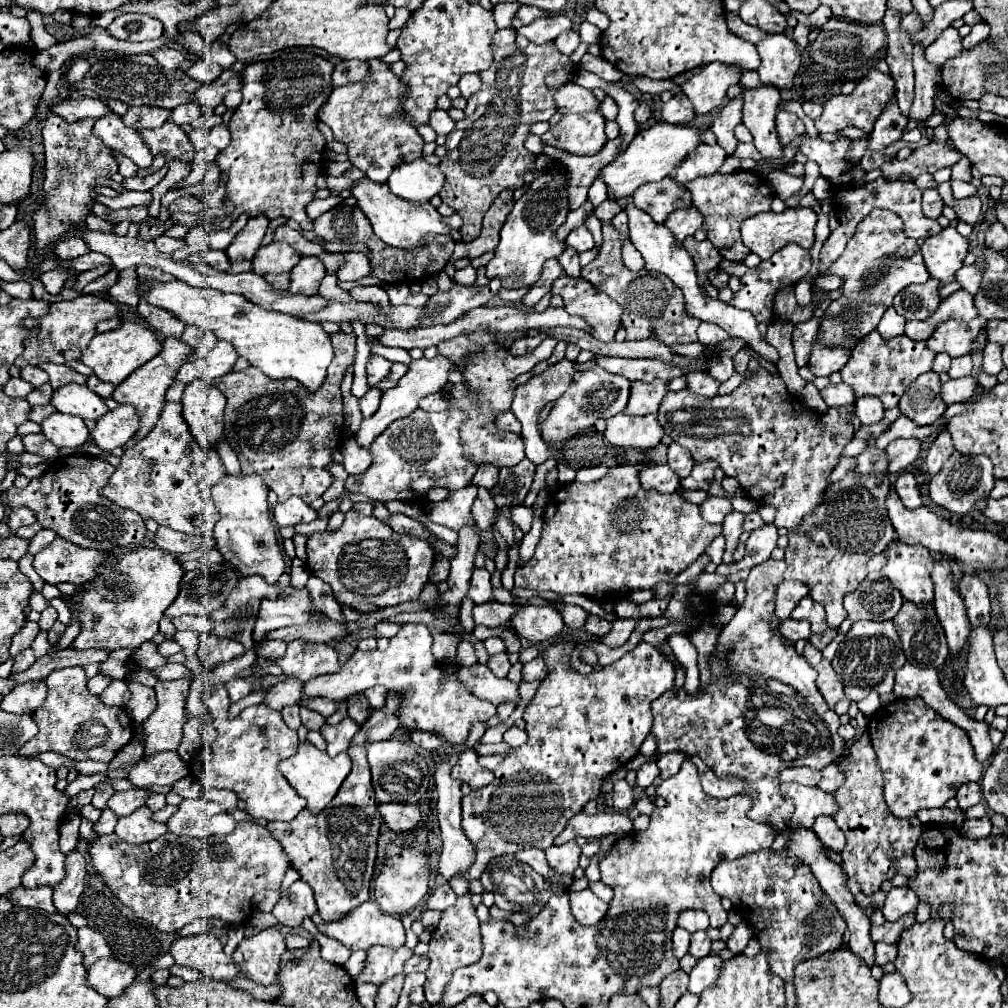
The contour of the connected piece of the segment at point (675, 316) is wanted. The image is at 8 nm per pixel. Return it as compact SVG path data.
M604 223L604 241L598 257L582 267L582 277L590 281L600 293L606 293L622 307L622 325L626 327L626 339L648 339L656 337L666 345L676 343L694 343L698 341L696 329L700 325L700 319L694 319L686 313L686 301L680 291L666 275L654 273L654 271L630 271L622 263L622 239L618 237L618 231L612 227L612 223Z

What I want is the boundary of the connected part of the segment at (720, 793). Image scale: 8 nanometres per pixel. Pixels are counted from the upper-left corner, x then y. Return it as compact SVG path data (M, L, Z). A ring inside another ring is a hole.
M692 755L690 757L694 761L694 765L698 767L698 773L700 773L700 781L702 781L702 787L708 795L716 797L716 799L726 799L726 797L732 797L740 791L744 791L744 779L736 779L736 777L724 777L720 779L710 767L704 765L704 761L698 757L698 755Z

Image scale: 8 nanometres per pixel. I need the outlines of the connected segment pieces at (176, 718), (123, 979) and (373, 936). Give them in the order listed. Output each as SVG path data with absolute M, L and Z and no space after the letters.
M188 679L156 683L154 691L156 691L158 707L142 723L142 735L146 739L142 759L162 751L178 749L182 741L182 727L188 721L188 713L186 713L188 689L190 689Z
M98 959L88 971L88 985L100 995L114 999L124 995L126 987L132 985L136 969L118 959Z
M366 901L362 905L358 905L356 909L352 909L350 913L346 913L342 919L338 921L328 921L324 925L316 925L320 933L344 943L346 947L352 947L352 951L358 951L358 949L364 949L368 951L372 945L386 945L386 947L400 947L404 945L404 927L402 927L402 921L394 915L388 915L388 913L382 913L380 907L374 903L374 901Z

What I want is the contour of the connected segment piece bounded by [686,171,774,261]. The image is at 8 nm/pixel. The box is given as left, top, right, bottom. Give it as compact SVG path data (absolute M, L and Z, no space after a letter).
M738 171L730 175L714 173L710 177L694 179L686 187L692 193L694 207L704 215L704 225L708 227L708 239L714 243L720 255L728 261L744 261L750 249L740 239L740 223L756 213L770 211L774 197L766 179L752 171Z

